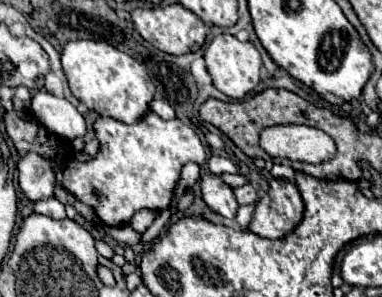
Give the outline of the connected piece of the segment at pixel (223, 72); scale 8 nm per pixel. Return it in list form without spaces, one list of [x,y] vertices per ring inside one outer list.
[[[220,34],[220,36],[216,36],[212,40],[212,44],[206,48],[204,60],[206,60],[208,74],[212,76],[214,86],[220,92],[224,92],[226,96],[234,98],[234,100],[244,98],[260,82],[260,68],[262,68],[260,52],[256,50],[256,46],[252,42],[240,42],[232,34]]]

